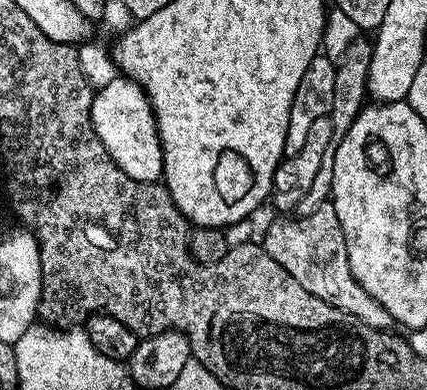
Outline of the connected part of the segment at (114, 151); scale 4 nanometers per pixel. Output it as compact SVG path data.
M114 77L95 91L92 123L94 132L98 132L98 140L102 140L106 152L110 152L114 164L118 164L126 176L139 182L160 182L163 179L164 161L156 117L146 92L133 78Z

